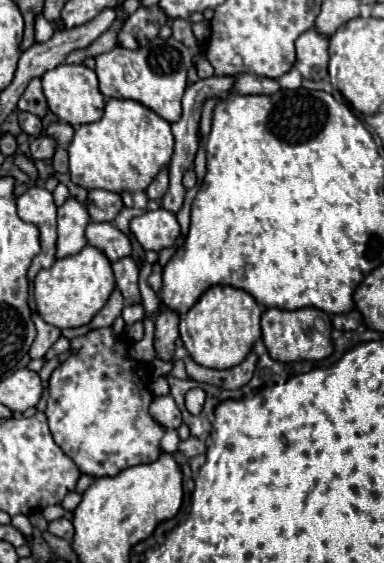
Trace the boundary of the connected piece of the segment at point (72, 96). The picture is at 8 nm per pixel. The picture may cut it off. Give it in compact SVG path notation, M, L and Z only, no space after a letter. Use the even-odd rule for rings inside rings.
M58 64L56 68L44 72L42 90L48 100L50 112L58 116L60 122L70 126L82 126L100 122L104 116L104 96L98 90L98 78L94 70L84 68L80 64Z

